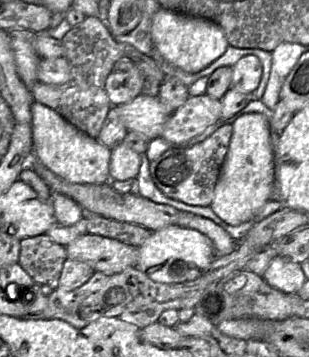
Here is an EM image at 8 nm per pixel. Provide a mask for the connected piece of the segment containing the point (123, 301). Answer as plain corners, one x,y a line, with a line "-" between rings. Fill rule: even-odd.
128,267
114,274
95,272
85,284
74,290
51,290
48,293
44,318
64,320
75,328
83,328
101,317
117,317
141,329
156,322
165,310
195,308
211,285
205,280
205,276
200,276
183,283
159,283
151,280
136,267

